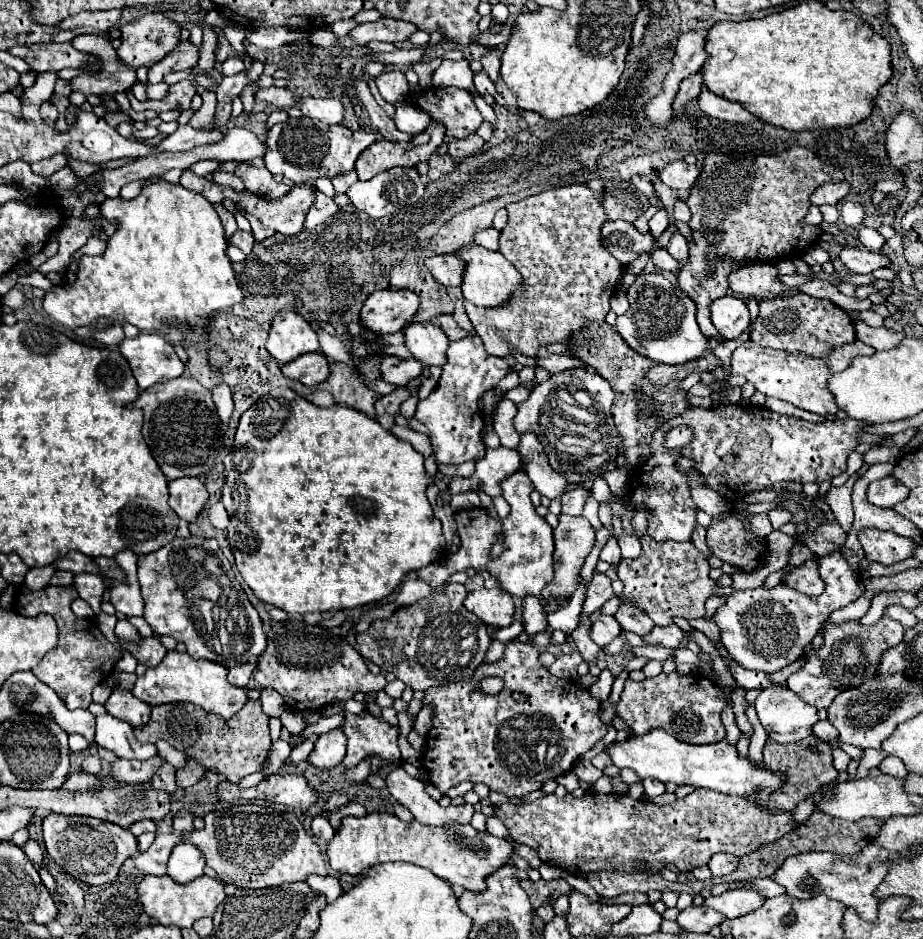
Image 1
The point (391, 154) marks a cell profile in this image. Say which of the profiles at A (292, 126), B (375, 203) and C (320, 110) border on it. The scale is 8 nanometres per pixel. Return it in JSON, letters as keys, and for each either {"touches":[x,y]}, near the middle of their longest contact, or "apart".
{"A":{"touches":[364,149]},"B":{"touches":[385,171]},"C":"apart"}

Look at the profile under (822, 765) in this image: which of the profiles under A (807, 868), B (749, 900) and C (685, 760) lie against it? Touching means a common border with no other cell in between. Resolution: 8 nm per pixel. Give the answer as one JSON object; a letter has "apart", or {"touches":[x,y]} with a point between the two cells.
{"A":"apart","B":"apart","C":{"touches":[780,784]}}

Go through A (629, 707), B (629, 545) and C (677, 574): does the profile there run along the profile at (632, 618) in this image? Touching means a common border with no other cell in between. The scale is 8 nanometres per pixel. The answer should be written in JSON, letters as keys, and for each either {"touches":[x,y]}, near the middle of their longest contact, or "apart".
{"A":"apart","B":"apart","C":{"touches":[641,610]}}

